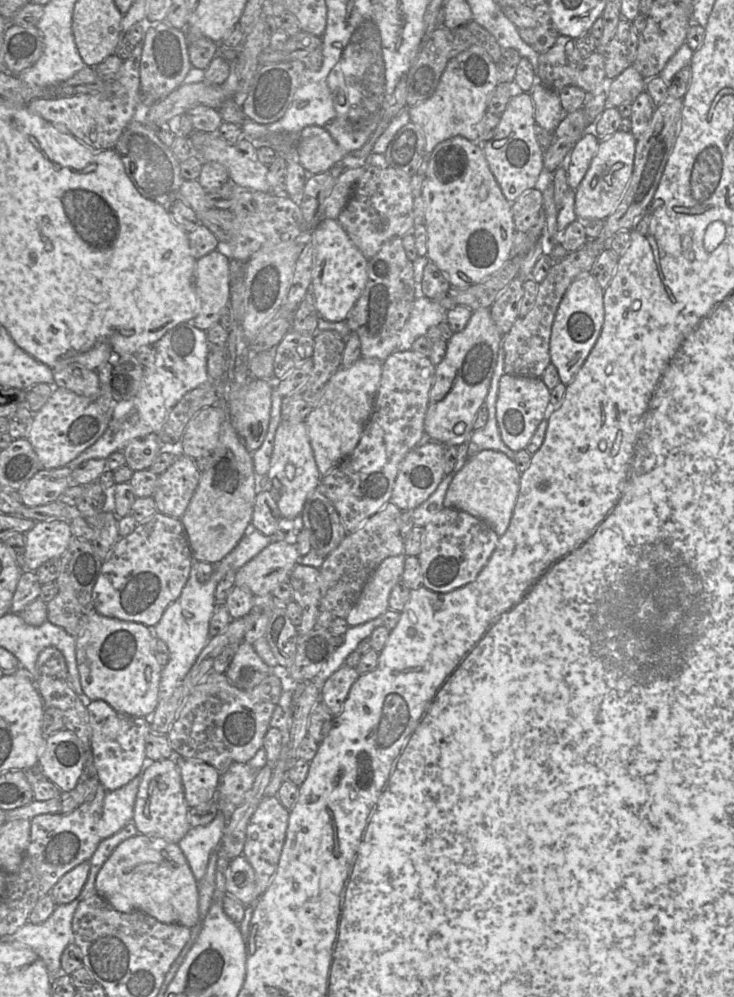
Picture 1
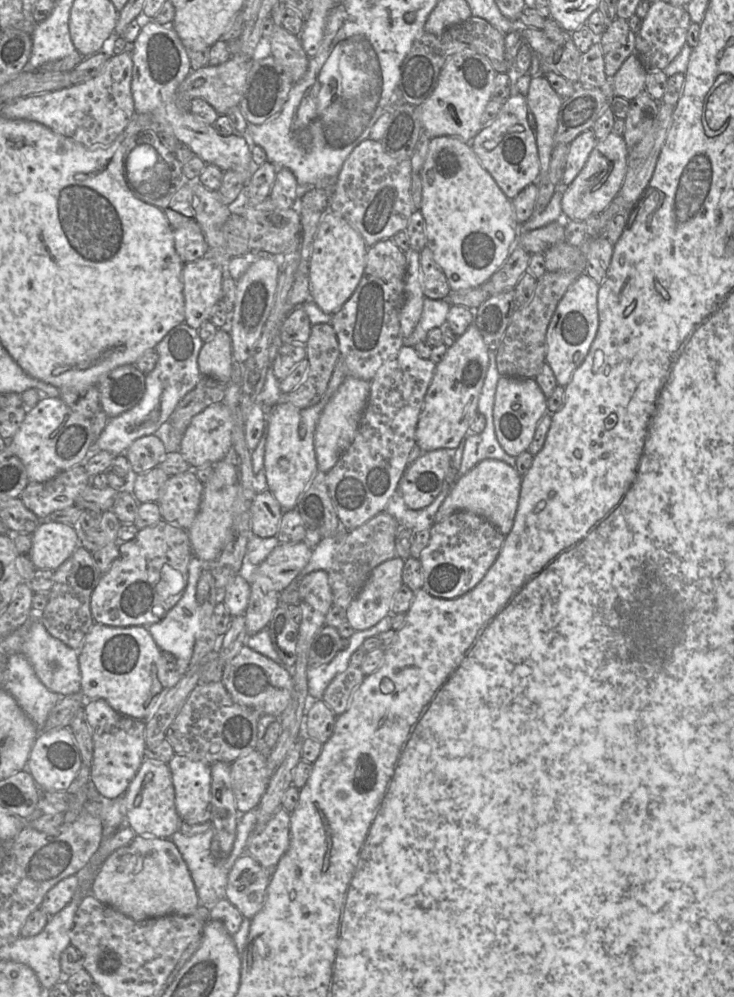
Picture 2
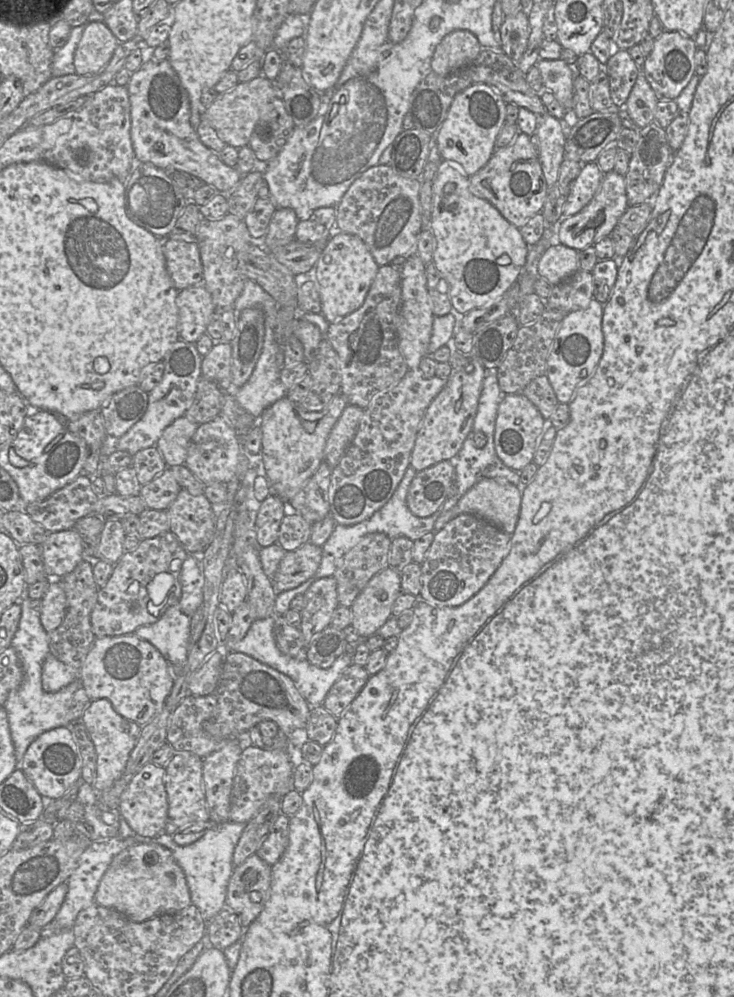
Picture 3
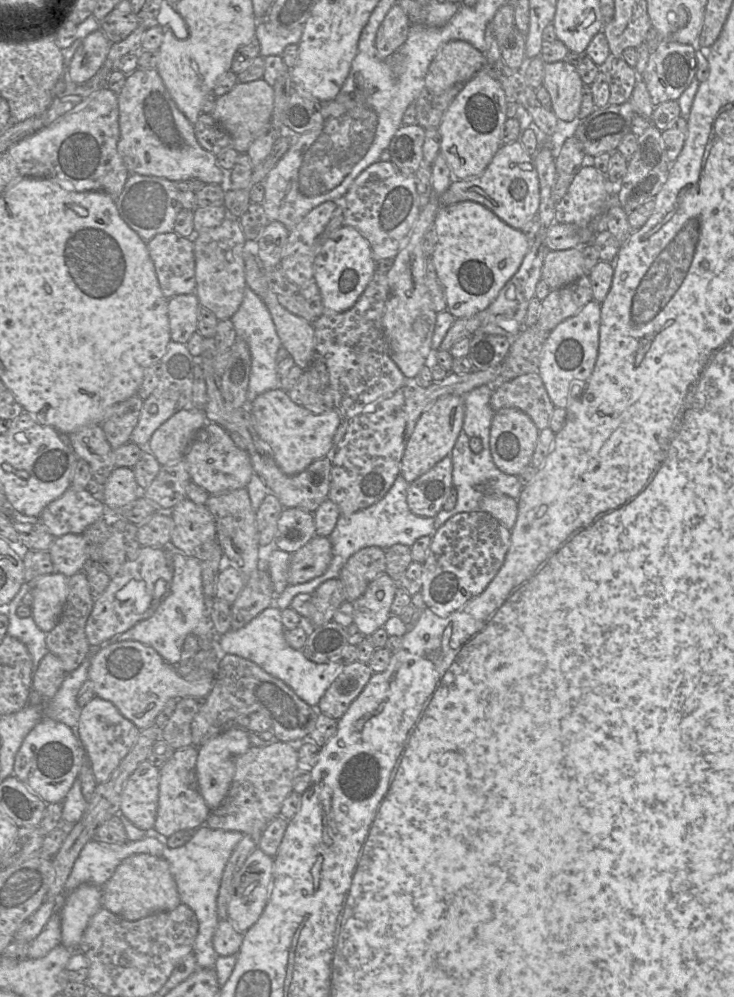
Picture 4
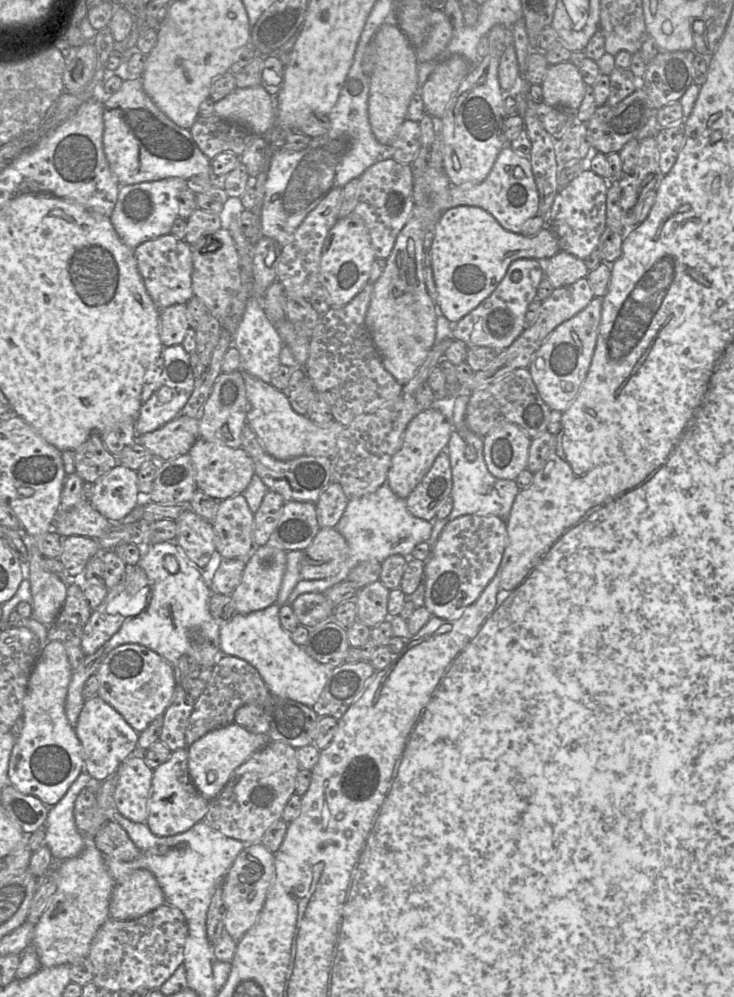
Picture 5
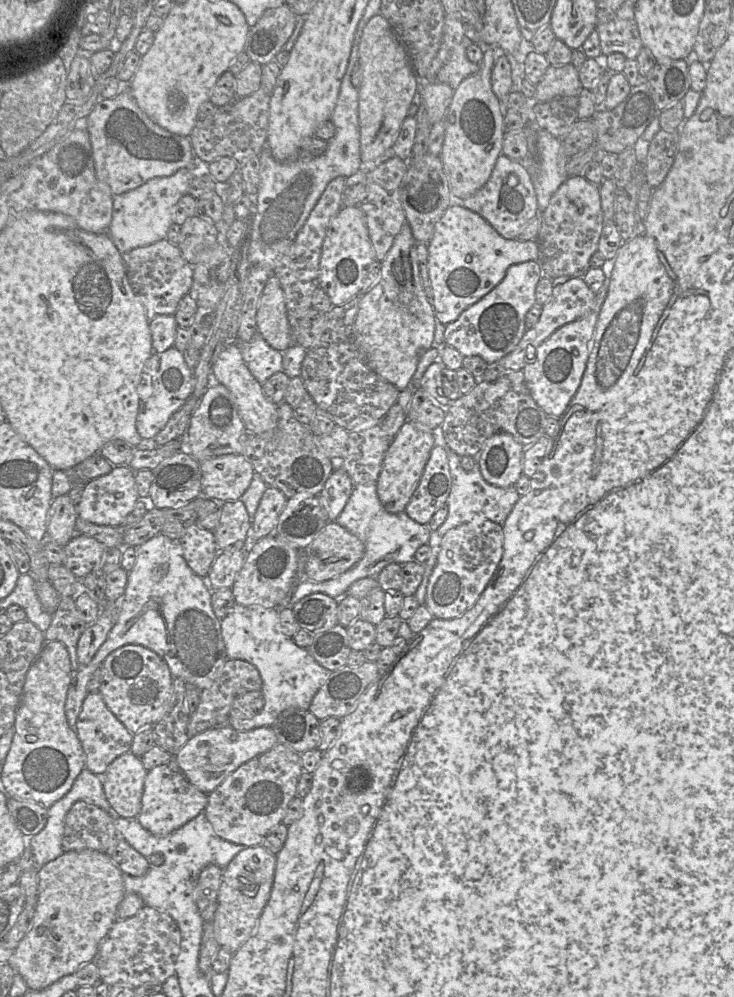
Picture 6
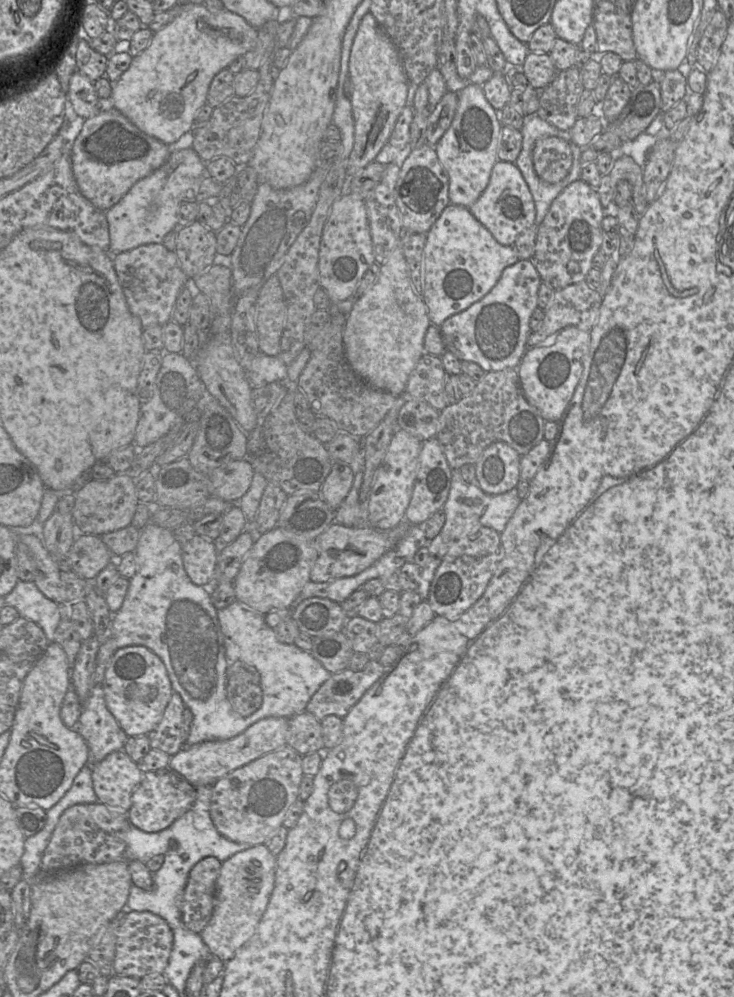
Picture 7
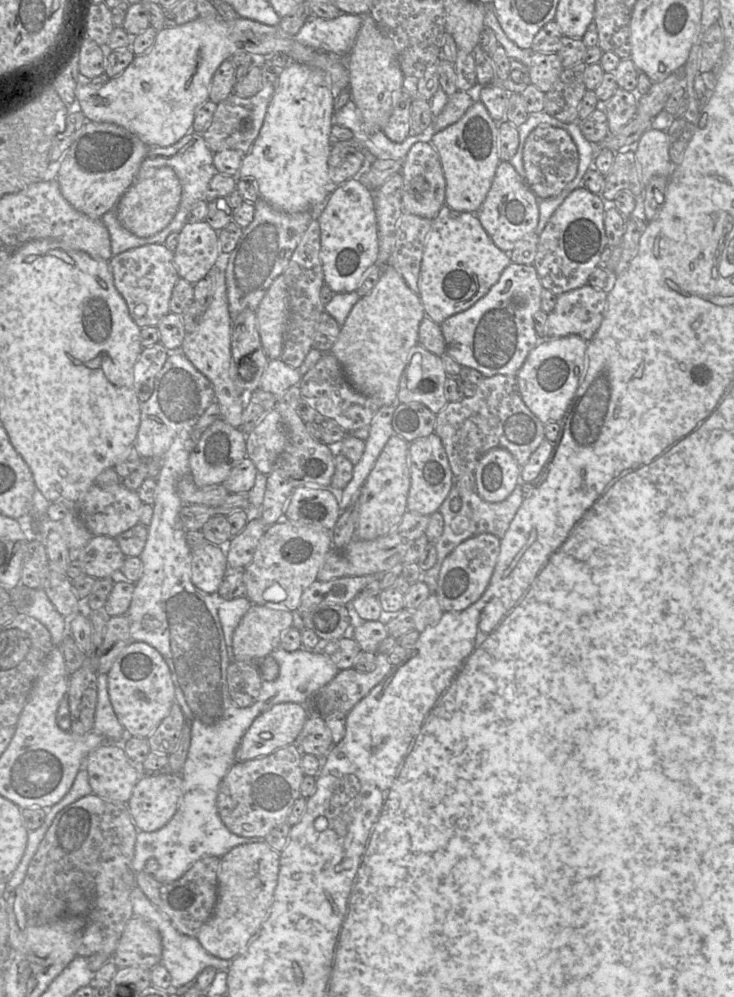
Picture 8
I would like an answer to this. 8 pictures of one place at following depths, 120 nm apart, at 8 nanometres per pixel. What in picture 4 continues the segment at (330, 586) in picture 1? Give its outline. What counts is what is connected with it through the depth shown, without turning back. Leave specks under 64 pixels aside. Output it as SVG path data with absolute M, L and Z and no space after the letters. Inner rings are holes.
M370 546L353 554L340 573L346 602L355 602L360 598L368 585L385 570L385 549Z

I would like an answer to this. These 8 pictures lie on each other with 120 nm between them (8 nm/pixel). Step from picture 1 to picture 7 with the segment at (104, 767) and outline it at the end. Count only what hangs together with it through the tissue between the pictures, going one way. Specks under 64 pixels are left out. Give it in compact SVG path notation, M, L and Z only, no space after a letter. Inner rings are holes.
M102 684L91 689L75 729L88 745L90 765L102 761L112 752L123 750L128 739L106 706Z

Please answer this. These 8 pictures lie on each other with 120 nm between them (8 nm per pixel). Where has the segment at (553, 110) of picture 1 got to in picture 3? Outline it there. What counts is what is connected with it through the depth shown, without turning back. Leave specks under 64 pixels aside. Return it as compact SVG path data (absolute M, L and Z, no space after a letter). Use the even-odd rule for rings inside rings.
M540 59L536 66L541 73L543 86L554 94L566 113L574 111L573 67L562 59ZM547 111L546 114L537 116L535 133L540 142L538 158L546 184L551 188L558 182L559 169L564 160L565 137L561 123Z

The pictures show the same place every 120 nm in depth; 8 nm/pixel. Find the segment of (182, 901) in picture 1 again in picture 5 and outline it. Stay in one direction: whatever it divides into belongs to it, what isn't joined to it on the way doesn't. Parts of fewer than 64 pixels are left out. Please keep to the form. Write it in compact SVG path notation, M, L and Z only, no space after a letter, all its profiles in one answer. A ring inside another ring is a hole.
M145 869L132 872L122 883L117 883L109 904L110 917L116 920L132 920L141 917L166 903L165 895L154 875Z

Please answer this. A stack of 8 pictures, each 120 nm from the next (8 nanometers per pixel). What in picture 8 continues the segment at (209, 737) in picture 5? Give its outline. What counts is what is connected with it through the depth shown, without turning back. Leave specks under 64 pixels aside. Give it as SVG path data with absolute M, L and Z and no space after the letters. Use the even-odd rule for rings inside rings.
M285 702L256 717L235 753L236 762L267 756L294 744L309 714L305 705Z

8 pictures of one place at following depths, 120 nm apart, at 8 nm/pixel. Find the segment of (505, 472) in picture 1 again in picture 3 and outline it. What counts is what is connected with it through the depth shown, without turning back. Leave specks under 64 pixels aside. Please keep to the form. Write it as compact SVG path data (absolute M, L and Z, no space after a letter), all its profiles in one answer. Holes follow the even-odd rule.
M485 478L469 489L448 511L442 513L434 524L435 534L440 531L450 520L460 514L475 514L494 524L504 532L513 535L519 519L522 501L522 488L513 485L503 478Z

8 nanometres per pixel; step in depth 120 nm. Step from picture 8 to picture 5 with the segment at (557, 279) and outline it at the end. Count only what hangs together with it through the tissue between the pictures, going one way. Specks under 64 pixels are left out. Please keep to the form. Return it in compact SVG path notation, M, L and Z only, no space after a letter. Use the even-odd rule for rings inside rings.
M585 169L559 190L545 221L545 228L557 239L560 251L584 260L593 250L598 249L599 238L606 228L608 185L603 177Z

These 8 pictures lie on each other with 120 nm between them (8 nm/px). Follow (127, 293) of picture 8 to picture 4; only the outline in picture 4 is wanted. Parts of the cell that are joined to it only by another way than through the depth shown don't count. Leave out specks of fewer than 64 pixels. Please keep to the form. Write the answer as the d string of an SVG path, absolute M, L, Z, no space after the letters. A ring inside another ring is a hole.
M175 232L155 235L147 242L163 295L170 299L196 290L194 242Z

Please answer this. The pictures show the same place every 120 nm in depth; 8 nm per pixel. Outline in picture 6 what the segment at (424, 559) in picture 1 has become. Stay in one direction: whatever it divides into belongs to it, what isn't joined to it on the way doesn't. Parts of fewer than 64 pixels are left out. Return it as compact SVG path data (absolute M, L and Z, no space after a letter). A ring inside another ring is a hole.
M473 519L449 530L443 537L426 593L425 605L434 618L452 619L469 610L485 590L503 554L503 525L488 519Z

